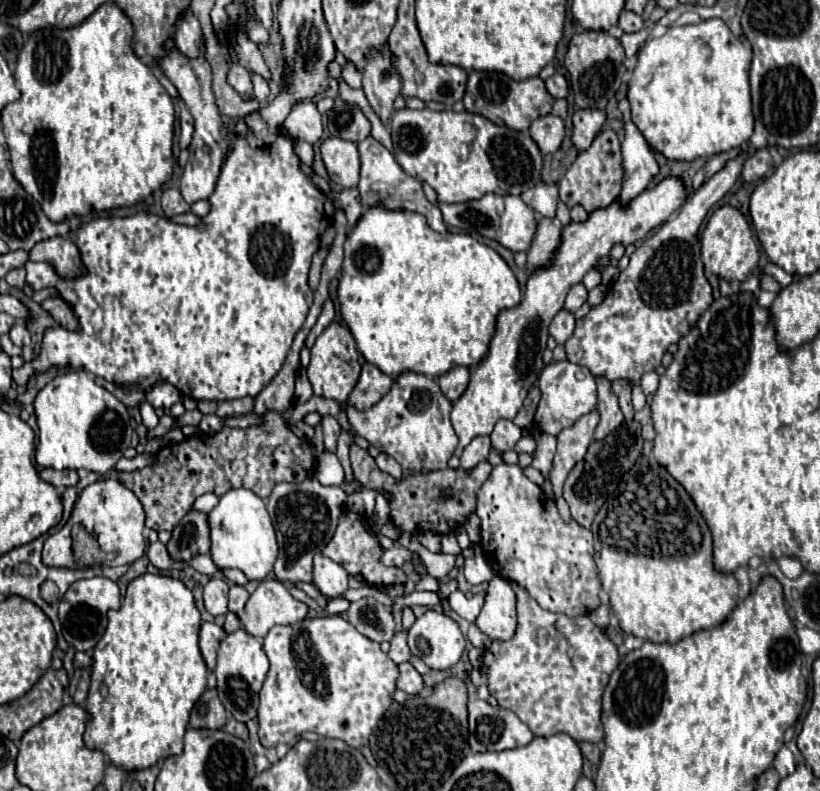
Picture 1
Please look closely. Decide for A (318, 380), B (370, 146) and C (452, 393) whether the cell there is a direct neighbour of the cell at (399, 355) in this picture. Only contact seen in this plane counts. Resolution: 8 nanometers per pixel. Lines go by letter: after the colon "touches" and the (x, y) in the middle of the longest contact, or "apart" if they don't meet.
A: touches (353, 339)
B: touches (409, 210)
C: touches (452, 368)

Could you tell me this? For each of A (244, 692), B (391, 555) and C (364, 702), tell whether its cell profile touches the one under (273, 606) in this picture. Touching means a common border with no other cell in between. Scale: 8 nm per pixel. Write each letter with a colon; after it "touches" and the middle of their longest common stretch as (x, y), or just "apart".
A: touches (251, 634)
B: apart
C: touches (285, 625)

